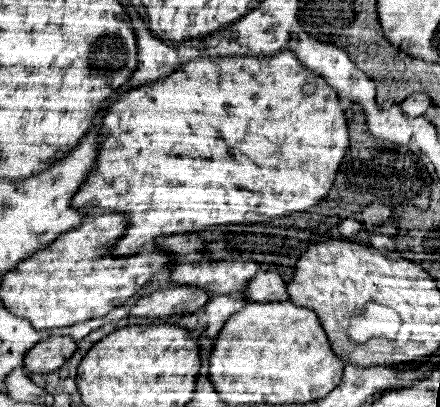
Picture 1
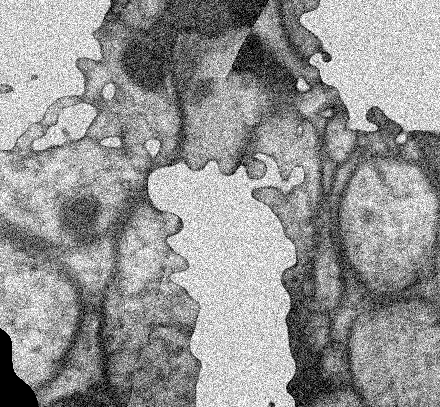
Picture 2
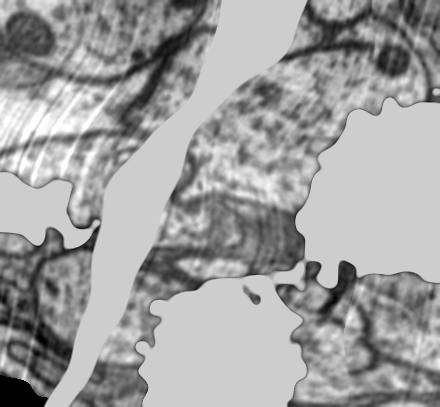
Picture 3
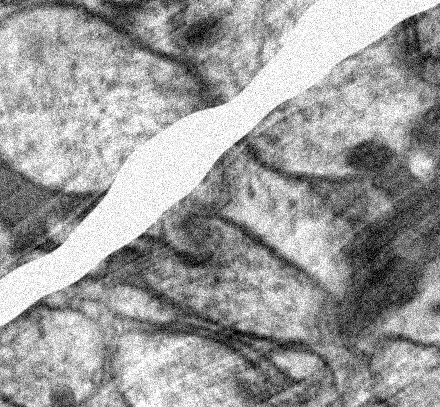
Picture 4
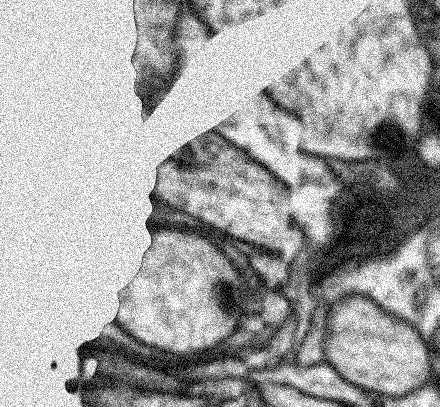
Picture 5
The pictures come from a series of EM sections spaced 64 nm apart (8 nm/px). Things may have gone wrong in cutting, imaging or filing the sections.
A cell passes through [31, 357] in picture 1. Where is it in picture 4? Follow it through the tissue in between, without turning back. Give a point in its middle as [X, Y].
[298, 366]

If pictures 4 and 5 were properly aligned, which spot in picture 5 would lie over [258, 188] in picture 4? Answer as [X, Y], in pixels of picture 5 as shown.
[270, 123]

